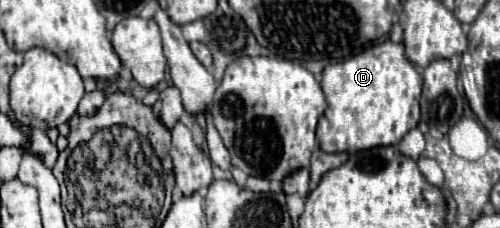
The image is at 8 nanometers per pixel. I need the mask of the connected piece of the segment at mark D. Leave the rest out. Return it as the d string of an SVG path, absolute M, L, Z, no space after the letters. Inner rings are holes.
M391 40L375 44L341 64L327 66L323 70L321 88L329 106L316 129L321 150L359 152L397 144L420 120L422 86L423 78L405 58L403 44Z

